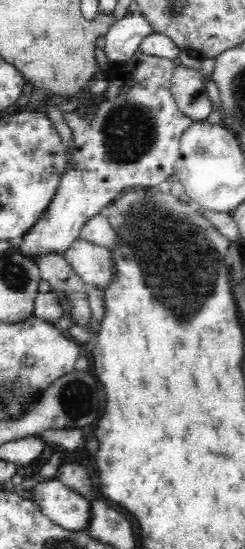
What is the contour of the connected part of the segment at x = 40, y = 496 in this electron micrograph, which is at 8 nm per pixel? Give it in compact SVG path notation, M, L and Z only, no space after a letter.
M57 478L41 480L29 490L31 500L53 523L71 531L86 530L90 520L90 504L79 493Z

